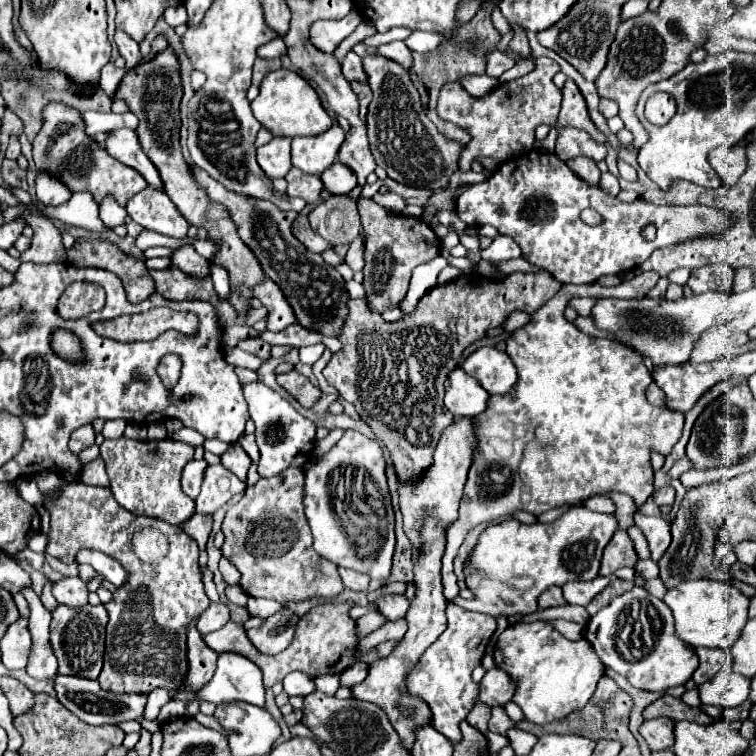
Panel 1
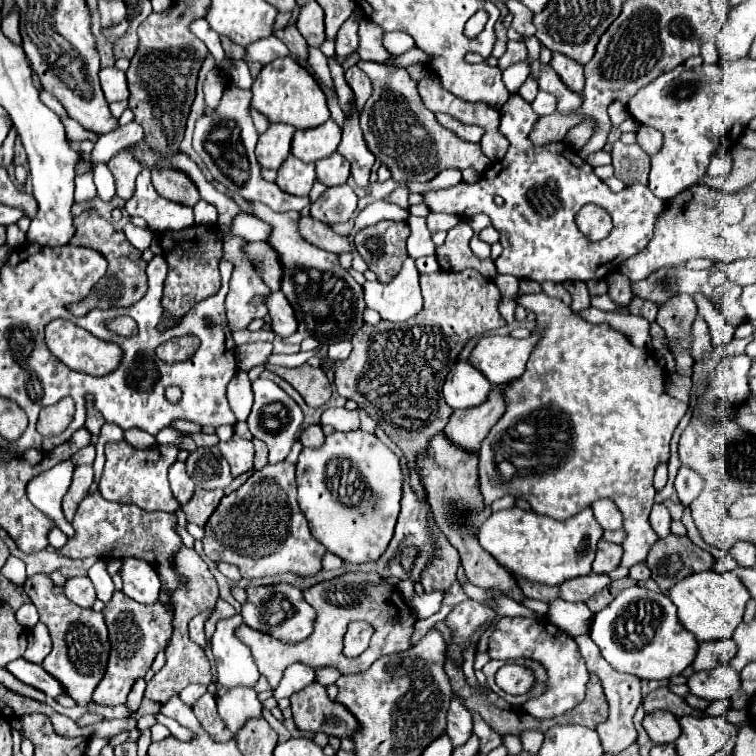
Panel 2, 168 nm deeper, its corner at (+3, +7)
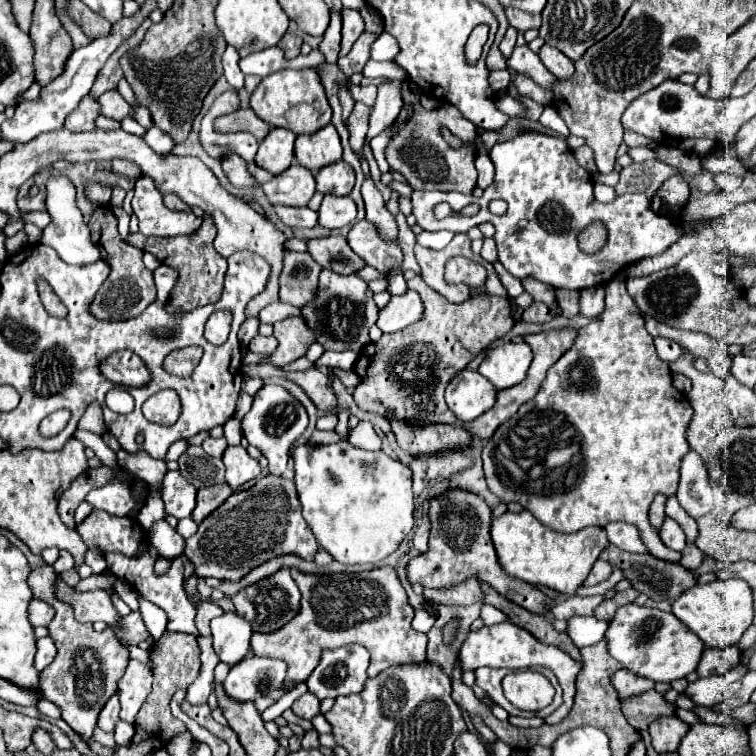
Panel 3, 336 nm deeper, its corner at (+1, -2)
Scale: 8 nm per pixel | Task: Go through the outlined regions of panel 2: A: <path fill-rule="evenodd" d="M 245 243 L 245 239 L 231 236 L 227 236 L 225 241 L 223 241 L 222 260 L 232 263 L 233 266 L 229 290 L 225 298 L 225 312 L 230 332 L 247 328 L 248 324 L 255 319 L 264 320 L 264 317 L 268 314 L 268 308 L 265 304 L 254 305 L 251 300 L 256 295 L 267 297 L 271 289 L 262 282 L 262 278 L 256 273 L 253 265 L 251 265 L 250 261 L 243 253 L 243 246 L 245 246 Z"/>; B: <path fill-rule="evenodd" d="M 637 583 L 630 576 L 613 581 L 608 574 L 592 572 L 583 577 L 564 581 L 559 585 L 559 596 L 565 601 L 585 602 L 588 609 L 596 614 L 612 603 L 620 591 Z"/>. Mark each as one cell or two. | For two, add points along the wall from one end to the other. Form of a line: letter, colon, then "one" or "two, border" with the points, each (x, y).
A: one
B: two, border (612, 581), (595, 592), (585, 602)

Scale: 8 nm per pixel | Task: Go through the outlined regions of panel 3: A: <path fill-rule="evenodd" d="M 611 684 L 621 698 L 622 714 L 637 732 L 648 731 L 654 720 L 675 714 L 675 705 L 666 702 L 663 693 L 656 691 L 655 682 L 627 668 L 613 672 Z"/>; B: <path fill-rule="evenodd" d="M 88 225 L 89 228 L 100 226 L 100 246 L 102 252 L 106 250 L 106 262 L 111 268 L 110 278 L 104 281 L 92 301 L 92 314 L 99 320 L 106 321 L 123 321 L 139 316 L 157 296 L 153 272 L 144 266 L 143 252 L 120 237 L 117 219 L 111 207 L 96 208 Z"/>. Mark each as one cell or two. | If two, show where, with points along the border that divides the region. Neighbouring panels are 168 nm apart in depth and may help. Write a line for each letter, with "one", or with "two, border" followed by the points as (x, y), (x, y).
A: two, border (654, 689), (637, 694), (621, 698)
B: one

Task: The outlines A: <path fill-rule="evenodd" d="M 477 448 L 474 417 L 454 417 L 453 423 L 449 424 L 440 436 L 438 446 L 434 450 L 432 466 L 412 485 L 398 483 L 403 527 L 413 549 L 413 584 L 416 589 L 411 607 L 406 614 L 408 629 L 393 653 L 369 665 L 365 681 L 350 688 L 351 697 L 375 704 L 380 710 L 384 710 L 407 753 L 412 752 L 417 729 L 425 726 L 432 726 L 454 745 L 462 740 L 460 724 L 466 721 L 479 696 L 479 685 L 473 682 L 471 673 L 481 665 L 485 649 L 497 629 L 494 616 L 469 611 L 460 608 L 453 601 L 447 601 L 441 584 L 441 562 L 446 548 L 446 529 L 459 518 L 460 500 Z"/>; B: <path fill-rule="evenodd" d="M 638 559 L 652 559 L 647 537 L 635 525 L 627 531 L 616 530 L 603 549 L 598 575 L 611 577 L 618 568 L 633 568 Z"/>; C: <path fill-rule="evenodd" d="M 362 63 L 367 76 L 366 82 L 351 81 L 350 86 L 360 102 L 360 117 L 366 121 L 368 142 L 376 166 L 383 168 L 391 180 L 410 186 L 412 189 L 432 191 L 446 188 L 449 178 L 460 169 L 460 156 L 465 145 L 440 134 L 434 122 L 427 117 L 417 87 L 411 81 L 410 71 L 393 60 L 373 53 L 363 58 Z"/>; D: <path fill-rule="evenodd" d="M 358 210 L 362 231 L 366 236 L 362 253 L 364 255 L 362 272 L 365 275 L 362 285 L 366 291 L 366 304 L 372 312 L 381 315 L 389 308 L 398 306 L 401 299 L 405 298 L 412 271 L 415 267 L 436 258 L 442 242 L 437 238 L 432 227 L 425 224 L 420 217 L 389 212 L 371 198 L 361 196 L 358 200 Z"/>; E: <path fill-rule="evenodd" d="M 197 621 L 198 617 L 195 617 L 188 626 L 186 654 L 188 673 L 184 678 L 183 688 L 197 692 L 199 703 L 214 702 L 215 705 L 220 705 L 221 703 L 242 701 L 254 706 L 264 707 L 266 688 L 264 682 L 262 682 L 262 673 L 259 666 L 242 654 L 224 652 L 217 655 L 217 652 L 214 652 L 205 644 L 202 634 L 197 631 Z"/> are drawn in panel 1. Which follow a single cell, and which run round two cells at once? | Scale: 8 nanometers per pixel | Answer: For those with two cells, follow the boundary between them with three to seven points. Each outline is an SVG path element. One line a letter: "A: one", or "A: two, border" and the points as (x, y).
A: two, border (448, 601), (445, 606), (445, 628), (404, 679), (408, 691), (428, 706), (432, 725)
B: two, border (626, 531), (633, 545), (638, 558)
C: two, border (367, 82), (371, 91), (371, 98), (367, 105), (364, 119)
D: one
E: two, border (218, 655), (212, 677), (201, 689), (195, 691)

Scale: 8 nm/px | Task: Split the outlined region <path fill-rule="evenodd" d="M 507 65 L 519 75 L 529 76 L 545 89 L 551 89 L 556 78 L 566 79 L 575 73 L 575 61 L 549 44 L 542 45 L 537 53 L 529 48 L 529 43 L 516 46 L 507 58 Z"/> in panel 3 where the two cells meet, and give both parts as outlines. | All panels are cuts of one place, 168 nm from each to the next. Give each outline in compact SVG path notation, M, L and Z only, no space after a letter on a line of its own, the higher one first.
M529 43L516 46L511 56L507 58L507 65L517 74L525 74L532 78L541 88L551 89L557 78L544 67L539 55L529 48Z
M542 45L537 54L542 60L544 67L557 78L566 79L572 77L573 73L575 73L575 61L572 61L561 50L554 48L552 45Z

